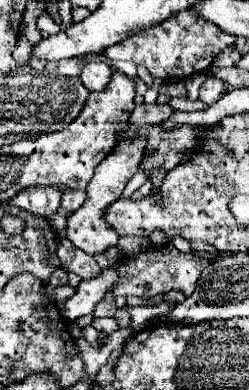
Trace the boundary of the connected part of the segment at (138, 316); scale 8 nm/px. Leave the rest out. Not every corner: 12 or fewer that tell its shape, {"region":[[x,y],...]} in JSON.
{"region":[[174,304],[128,308],[132,330],[142,330],[150,316],[164,314]]}

